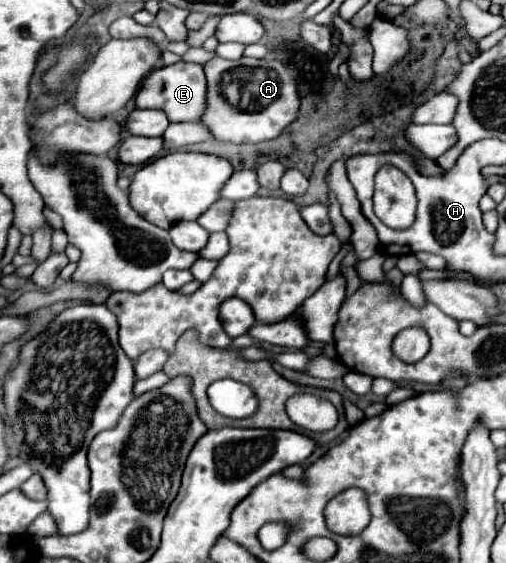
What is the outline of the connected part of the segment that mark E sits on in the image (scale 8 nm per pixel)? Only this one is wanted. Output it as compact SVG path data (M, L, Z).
M180 61L162 69L154 69L150 75L144 77L136 93L136 107L162 109L166 111L168 121L198 121L198 115L202 115L206 103L204 93L206 93L206 77L202 65Z

